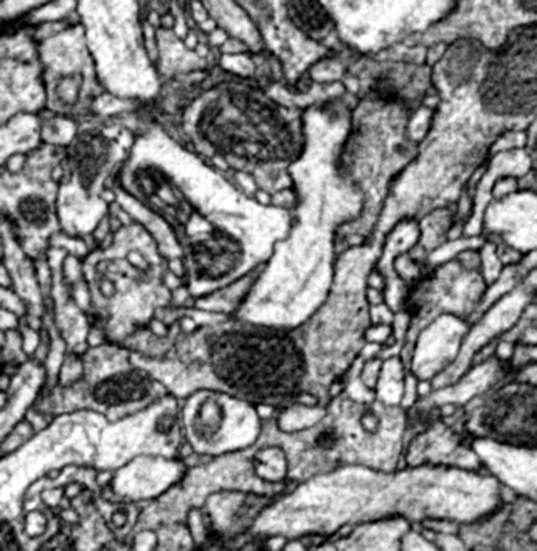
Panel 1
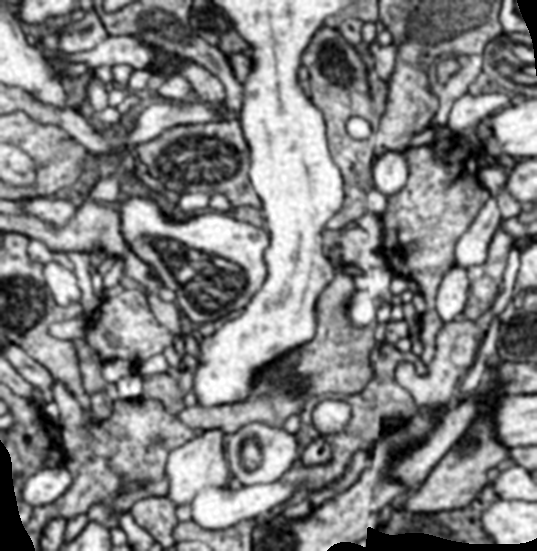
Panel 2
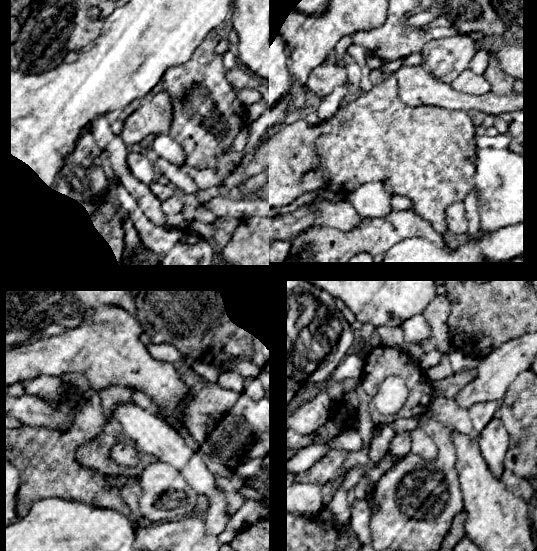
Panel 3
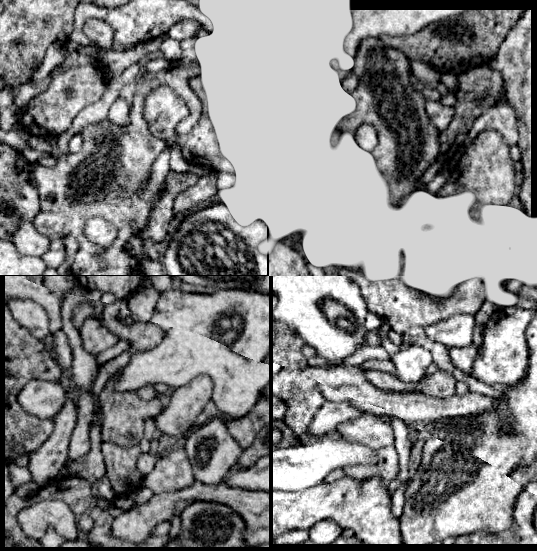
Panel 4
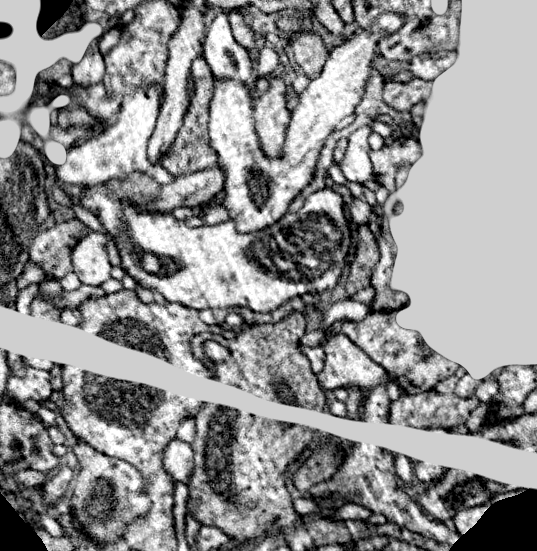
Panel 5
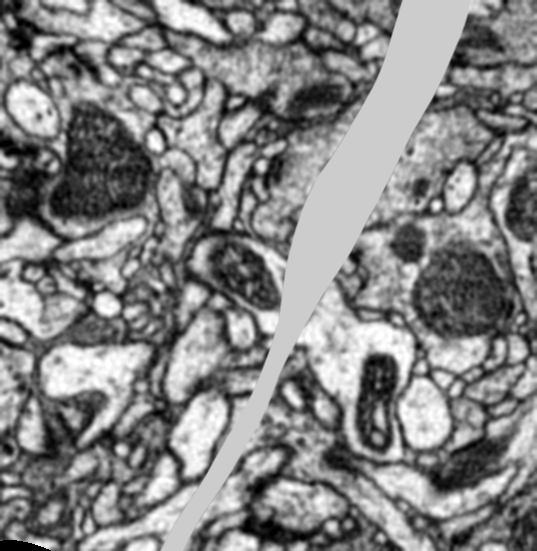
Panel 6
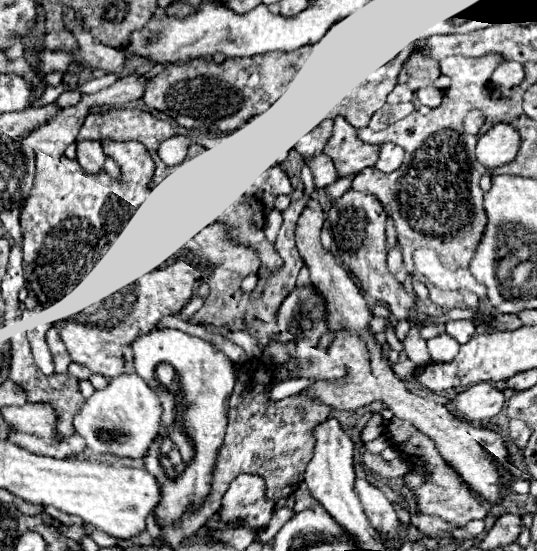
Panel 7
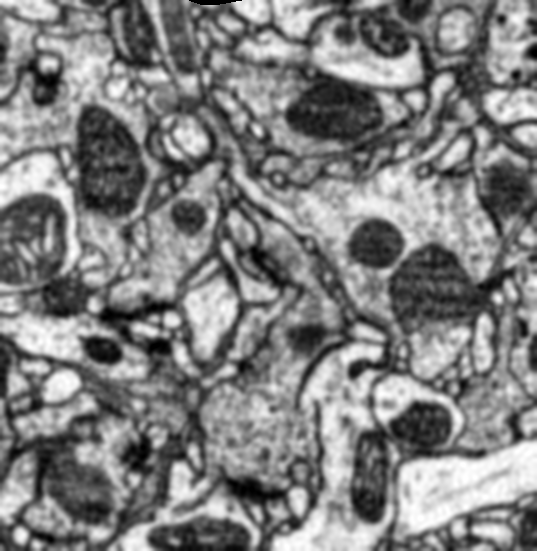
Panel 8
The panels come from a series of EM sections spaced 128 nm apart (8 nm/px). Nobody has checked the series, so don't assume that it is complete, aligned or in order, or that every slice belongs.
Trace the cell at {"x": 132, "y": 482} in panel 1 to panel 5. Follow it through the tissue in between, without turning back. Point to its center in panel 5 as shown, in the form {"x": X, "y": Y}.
{"x": 122, "y": 148}

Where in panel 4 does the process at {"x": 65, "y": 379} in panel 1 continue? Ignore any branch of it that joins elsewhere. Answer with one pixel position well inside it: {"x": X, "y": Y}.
{"x": 84, "y": 310}

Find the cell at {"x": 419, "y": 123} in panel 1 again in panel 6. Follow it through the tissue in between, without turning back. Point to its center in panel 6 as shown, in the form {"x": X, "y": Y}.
{"x": 507, "y": 124}

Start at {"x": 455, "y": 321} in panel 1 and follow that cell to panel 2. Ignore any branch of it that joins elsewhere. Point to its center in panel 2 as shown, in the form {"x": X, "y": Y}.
{"x": 450, "y": 300}

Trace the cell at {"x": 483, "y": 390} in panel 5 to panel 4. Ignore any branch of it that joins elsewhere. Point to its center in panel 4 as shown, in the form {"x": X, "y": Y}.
{"x": 183, "y": 30}

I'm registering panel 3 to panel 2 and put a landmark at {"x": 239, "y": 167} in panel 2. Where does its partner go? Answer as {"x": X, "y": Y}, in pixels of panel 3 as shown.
{"x": 187, "y": 71}

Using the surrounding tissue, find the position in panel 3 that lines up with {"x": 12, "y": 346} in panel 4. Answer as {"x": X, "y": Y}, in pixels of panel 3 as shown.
{"x": 530, "y": 419}

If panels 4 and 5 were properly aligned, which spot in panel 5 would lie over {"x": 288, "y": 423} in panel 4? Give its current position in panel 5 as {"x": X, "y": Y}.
{"x": 178, "y": 143}

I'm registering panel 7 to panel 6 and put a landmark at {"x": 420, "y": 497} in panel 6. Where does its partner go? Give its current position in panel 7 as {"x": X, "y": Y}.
{"x": 124, "y": 498}

